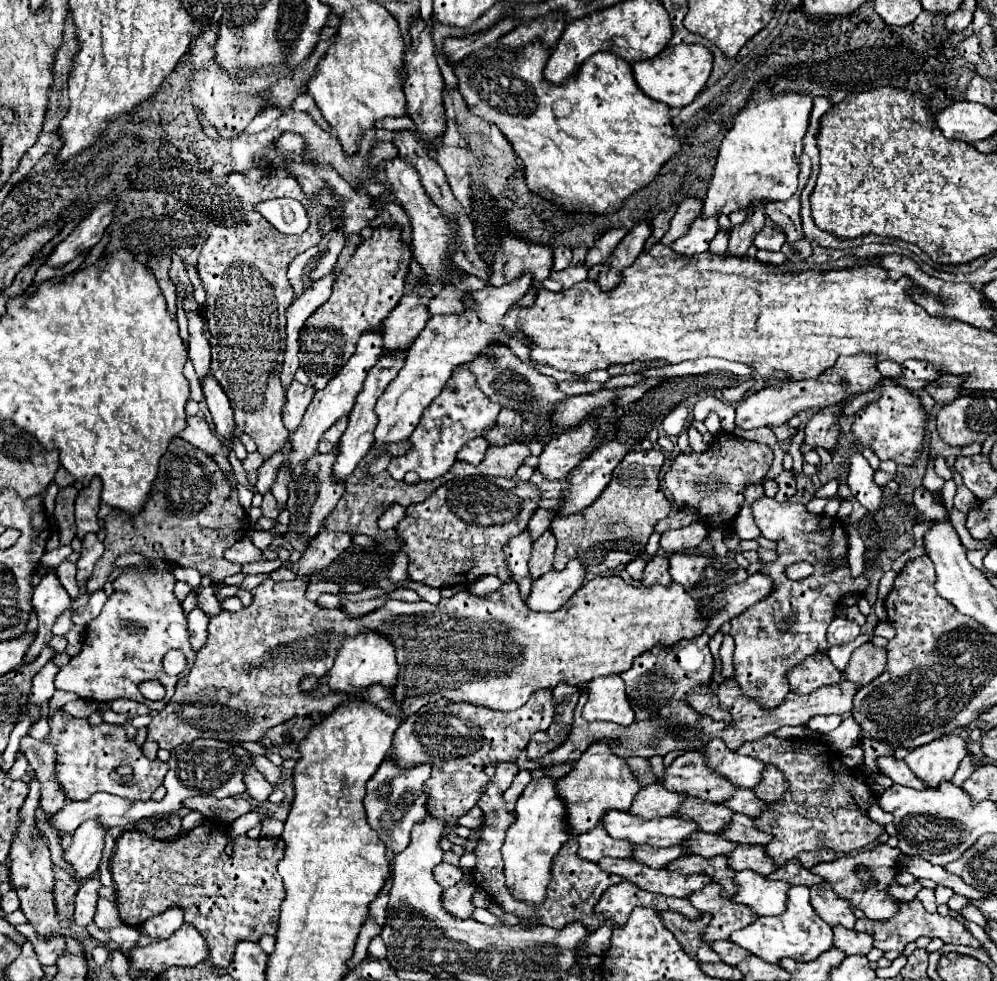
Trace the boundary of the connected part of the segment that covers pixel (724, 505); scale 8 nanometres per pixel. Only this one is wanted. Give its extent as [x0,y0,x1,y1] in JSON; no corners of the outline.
[665,434,773,536]

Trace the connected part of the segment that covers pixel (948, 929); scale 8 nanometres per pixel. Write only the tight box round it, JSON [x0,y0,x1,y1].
[855,898,981,952]

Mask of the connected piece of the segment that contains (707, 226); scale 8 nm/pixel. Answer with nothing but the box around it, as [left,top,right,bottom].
[671,218,719,256]

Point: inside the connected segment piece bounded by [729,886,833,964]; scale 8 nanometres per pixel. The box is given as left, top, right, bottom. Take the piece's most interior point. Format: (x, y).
(800, 933)

